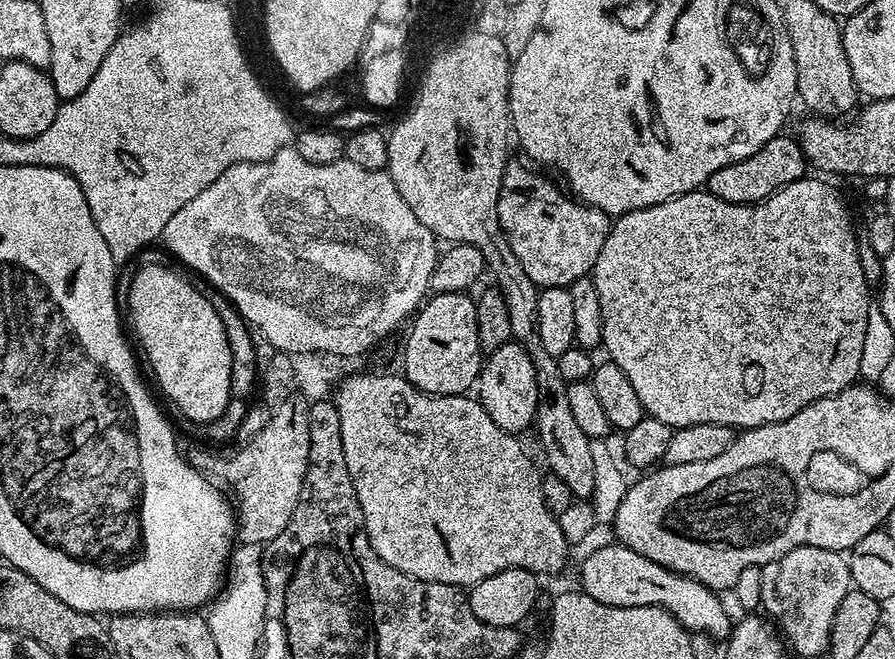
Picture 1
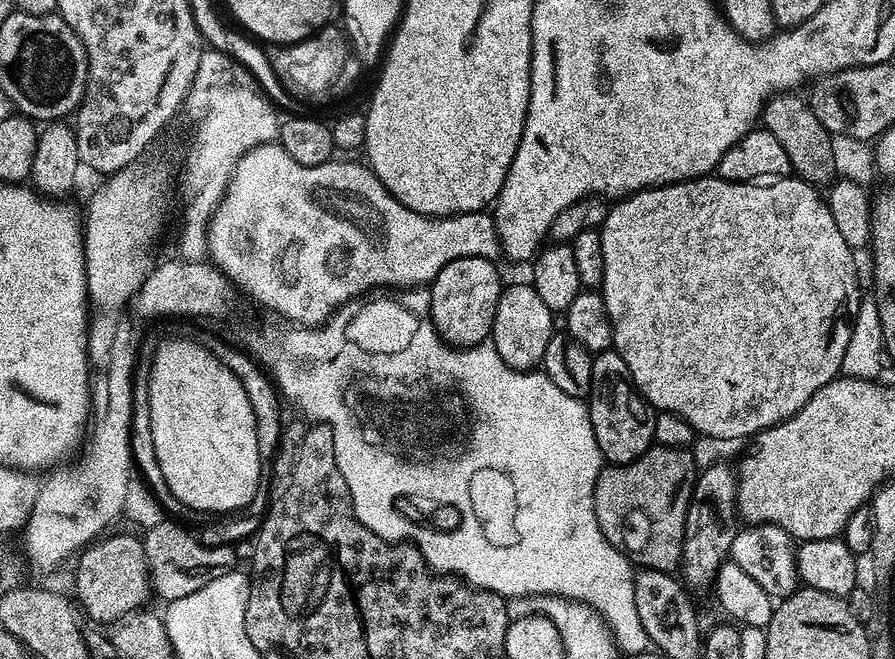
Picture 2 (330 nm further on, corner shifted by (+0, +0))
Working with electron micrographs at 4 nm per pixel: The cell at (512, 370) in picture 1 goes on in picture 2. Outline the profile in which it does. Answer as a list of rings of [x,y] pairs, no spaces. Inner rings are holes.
[[[531,283],[512,284],[500,293],[498,310],[494,314],[494,326],[490,343],[502,354],[502,360],[512,368],[532,370],[543,361],[546,346],[550,346],[550,338],[554,334],[552,328],[554,313],[548,309],[546,302],[538,298]]]

